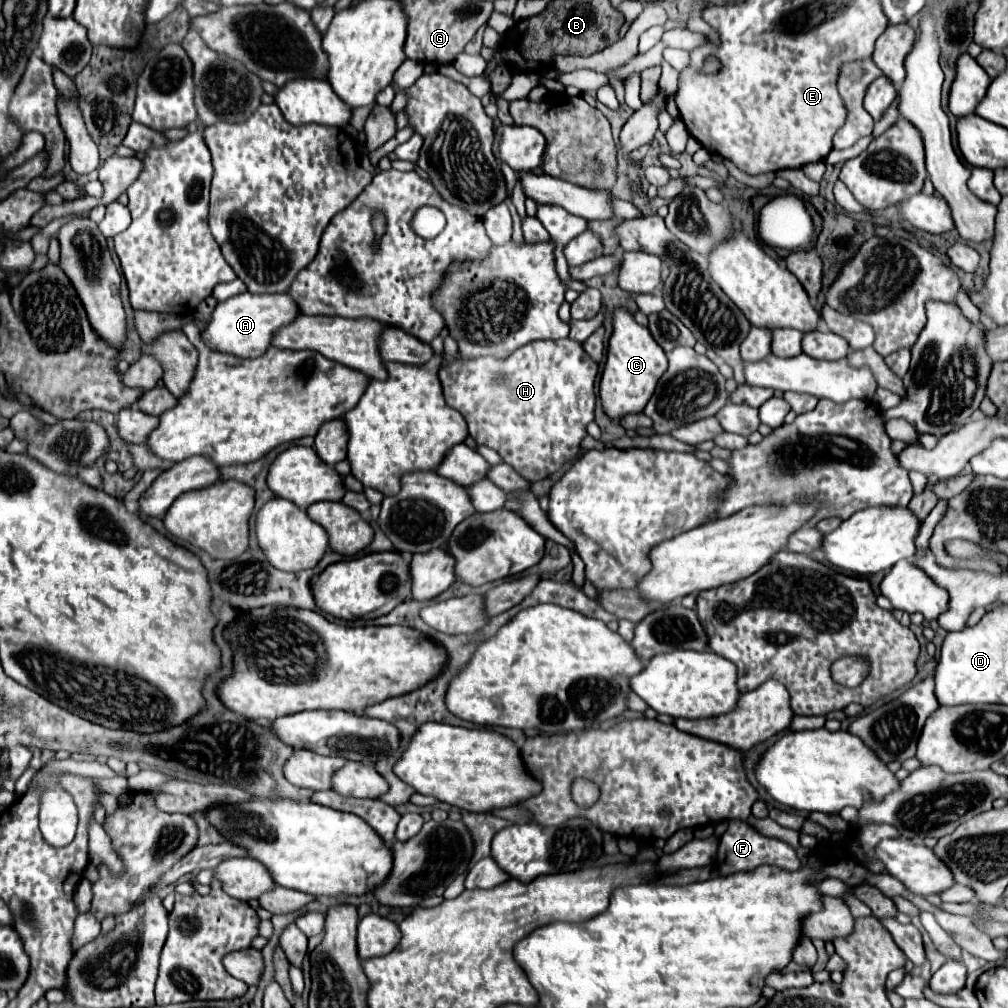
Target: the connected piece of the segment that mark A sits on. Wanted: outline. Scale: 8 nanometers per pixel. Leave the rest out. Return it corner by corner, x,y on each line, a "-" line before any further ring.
244,292
224,302
218,302
212,318
206,324
202,340
210,350
216,350
216,352
228,352
242,358
258,358
272,346
274,330
290,324
298,314
300,310
292,300
292,296
288,294

